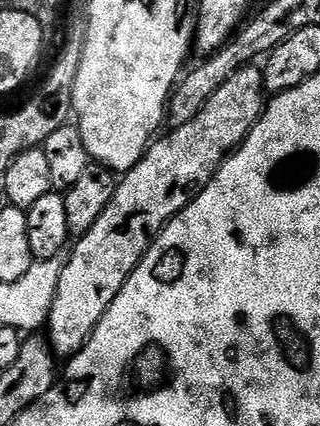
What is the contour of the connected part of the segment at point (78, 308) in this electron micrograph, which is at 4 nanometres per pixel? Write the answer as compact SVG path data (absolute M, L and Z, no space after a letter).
M250 63L231 75L231 79L227 79L227 83L223 83L223 87L211 95L209 102L201 108L199 115L195 115L195 119L191 119L191 123L183 123L183 127L166 132L166 137L158 136L146 149L141 161L135 163L135 167L131 167L118 180L115 195L111 203L107 203L107 211L103 211L99 223L95 223L91 231L79 238L77 246L72 246L73 254L71 249L65 258L63 275L59 275L59 287L55 287L55 303L51 303L47 322L49 348L58 358L73 357L89 342L90 335L103 319L107 307L115 303L115 295L119 295L123 283L127 283L135 267L143 260L151 242L160 235L174 215L182 213L188 207L195 190L205 186L217 174L225 158L244 143L247 134L253 130L253 124L265 112L266 104L265 74L256 64Z

